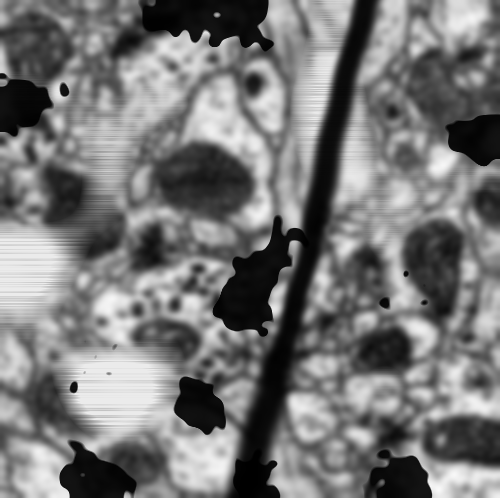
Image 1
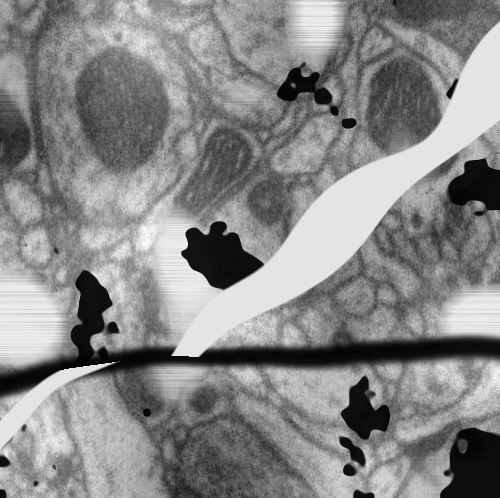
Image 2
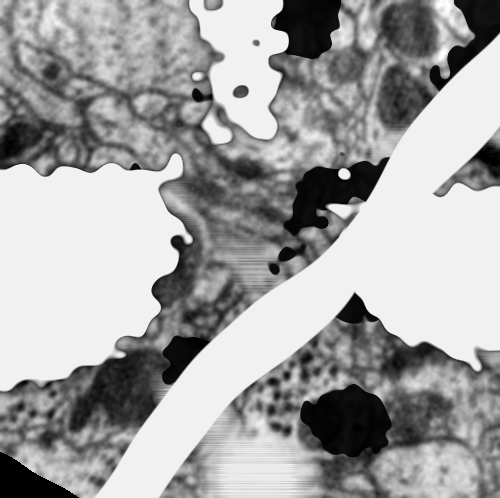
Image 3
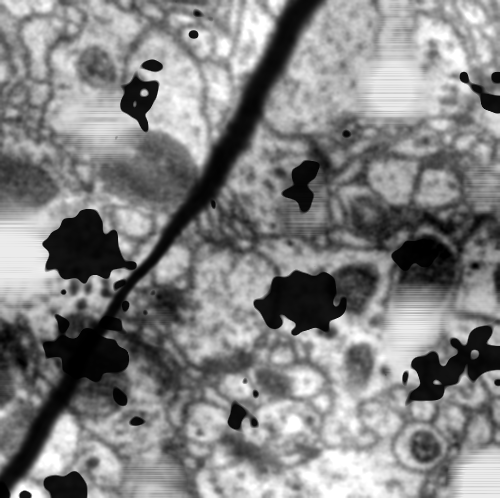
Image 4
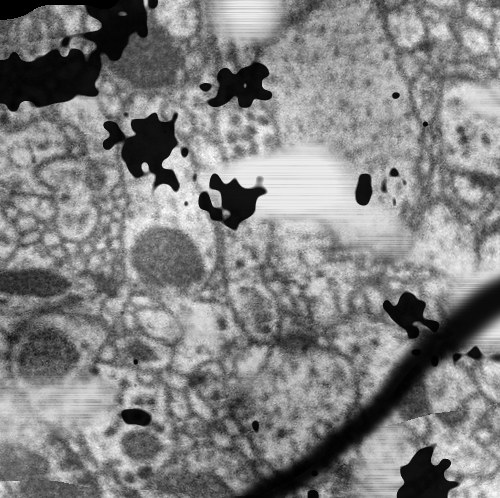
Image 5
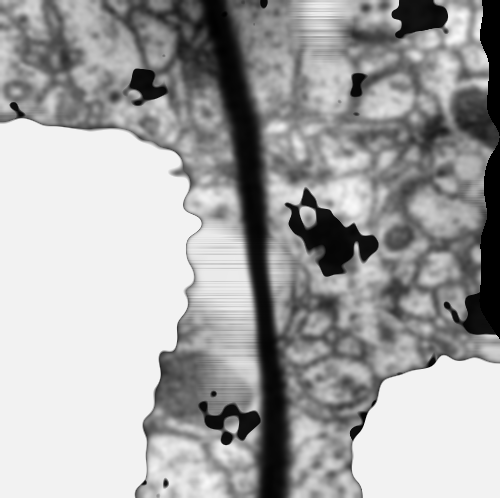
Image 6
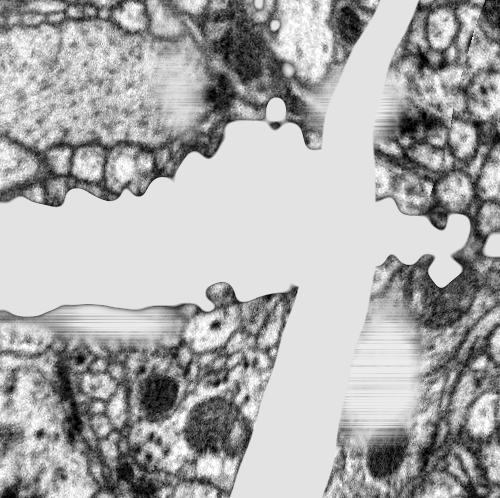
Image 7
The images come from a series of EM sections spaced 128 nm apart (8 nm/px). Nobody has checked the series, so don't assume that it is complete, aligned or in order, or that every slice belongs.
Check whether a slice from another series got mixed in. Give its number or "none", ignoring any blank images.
2

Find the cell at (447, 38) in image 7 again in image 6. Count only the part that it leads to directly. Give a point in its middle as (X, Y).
(420, 302)

